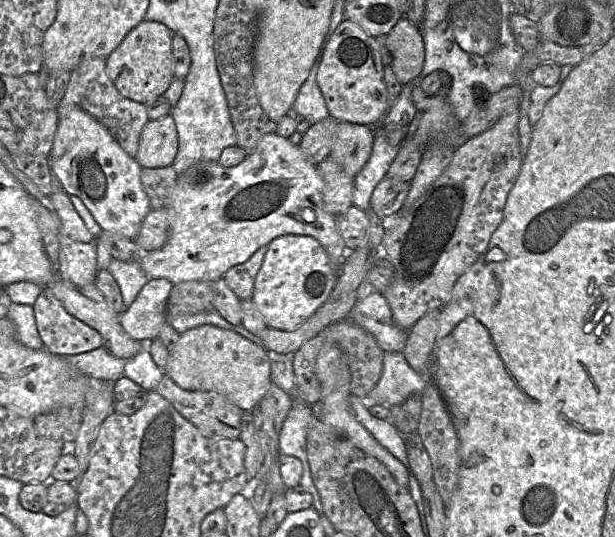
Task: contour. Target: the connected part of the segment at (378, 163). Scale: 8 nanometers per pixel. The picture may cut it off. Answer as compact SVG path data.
M411 81L406 85L402 85L403 88L397 100L390 106L383 119L377 125L373 126L374 141L372 153L361 171L354 178L353 205L362 210L367 210L370 206L371 195L375 187L388 173L417 112L412 100L413 85L418 85L418 81Z

